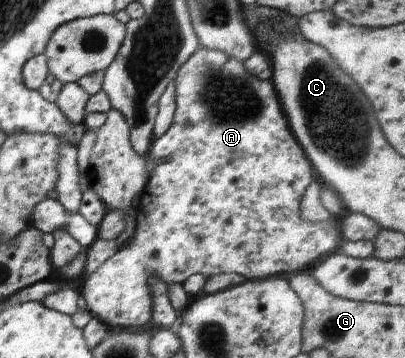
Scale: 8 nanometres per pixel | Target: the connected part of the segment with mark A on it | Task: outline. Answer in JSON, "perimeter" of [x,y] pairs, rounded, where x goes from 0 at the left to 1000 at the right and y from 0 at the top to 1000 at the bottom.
{"perimeter":[[[494,131],[442,190],[430,221],[435,307],[430,310],[427,344],[422,344],[417,363],[407,366],[407,377],[398,377],[393,388],[375,397],[368,427],[373,439],[388,439],[388,444],[415,439],[417,447],[407,455],[398,453],[388,466],[373,472],[363,511],[351,531],[353,553],[338,564],[333,578],[333,656],[319,673],[319,684],[291,693],[264,729],[240,746],[240,757],[217,771],[205,802],[205,835],[215,844],[215,866],[230,885],[257,902],[269,925],[294,916],[351,922],[375,911],[373,852],[378,852],[378,841],[373,841],[373,813],[368,813],[368,774],[393,774],[412,796],[452,793],[457,779],[477,765],[501,765],[514,777],[570,760],[598,768],[610,782],[659,779],[684,771],[689,763],[721,763],[726,768],[733,760],[765,754],[768,743],[788,729],[788,718],[802,718],[802,712],[837,701],[842,642],[830,612],[807,612],[793,623],[763,623],[763,617],[743,612],[738,578],[753,528],[780,497],[778,472],[721,374],[677,232],[644,226],[640,215],[630,215],[630,207],[620,209],[600,176],[602,170],[556,154],[551,142]]]}

